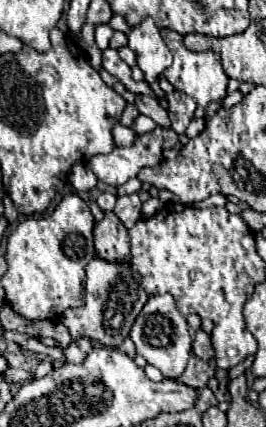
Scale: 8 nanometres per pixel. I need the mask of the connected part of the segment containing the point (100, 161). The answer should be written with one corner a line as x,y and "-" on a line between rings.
155,129
139,135
129,147
115,147
107,155
95,155
89,159
89,167
99,181
119,187
127,179
137,177
143,167
157,167
163,161
163,149
173,147
173,141
179,141
173,129

